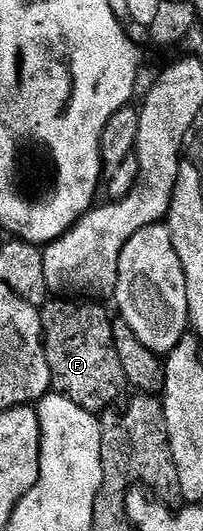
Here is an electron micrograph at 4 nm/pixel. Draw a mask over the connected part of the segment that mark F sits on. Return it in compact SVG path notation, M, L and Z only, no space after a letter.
M57 301L61 303L46 302L43 307L43 323L47 328L47 350L49 353L49 362L53 364L53 387L60 394L67 396L71 401L75 401L75 405L79 405L83 409L94 413L101 413L104 407L109 407L121 395L121 390L126 390L127 382L123 371L123 361L119 359L119 353L113 344L113 325L114 320L109 319L109 315L104 311L102 304L97 301Z

